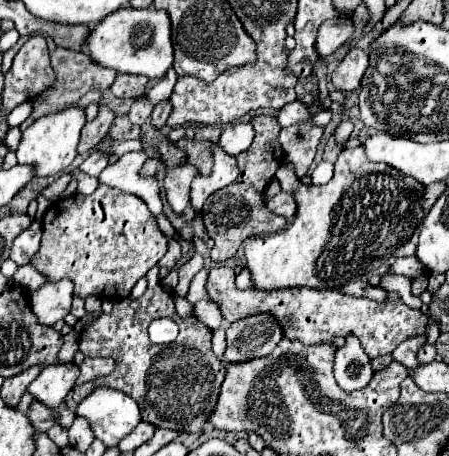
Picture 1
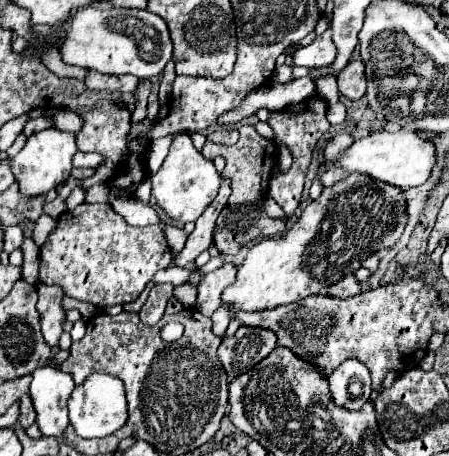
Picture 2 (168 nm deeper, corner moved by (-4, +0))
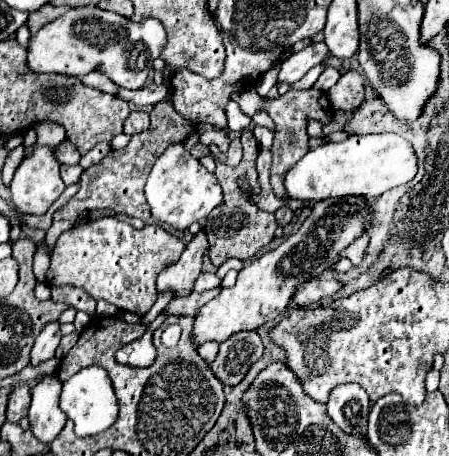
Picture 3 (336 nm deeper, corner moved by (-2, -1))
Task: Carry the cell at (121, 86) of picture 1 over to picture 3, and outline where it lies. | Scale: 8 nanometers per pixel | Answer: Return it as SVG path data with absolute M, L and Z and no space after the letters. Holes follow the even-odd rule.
M131 112L123 124L123 134L133 136L133 134L143 132L147 128L149 128L149 114L147 112Z

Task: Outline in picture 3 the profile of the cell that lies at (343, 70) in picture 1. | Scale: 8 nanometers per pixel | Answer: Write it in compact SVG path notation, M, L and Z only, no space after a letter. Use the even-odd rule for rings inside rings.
M349 70L339 78L339 82L327 92L333 110L341 112L353 112L361 106L365 100L365 84L363 76L355 70Z

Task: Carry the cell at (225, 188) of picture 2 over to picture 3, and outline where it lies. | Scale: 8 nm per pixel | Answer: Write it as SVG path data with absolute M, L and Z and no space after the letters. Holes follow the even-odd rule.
M205 232L193 236L193 240L187 244L185 252L181 254L179 262L165 268L157 276L157 292L173 292L177 298L189 296L193 292L193 284L201 272L201 258L207 252L207 240Z

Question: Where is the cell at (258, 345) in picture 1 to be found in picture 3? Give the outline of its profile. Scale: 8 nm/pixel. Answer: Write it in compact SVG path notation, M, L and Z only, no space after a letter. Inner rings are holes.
M241 332L233 340L225 340L225 344L219 346L219 356L211 364L211 370L221 384L233 386L243 380L251 364L261 358L261 352L261 336L257 332Z

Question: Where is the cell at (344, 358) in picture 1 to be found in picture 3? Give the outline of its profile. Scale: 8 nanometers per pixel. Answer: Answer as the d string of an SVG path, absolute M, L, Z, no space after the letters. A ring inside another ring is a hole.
M341 384L331 392L327 412L331 420L347 434L367 438L367 416L369 398L367 392L357 384Z

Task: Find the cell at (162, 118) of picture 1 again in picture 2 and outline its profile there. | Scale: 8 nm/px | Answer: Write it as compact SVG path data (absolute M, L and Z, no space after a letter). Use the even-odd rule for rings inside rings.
M181 133L173 139L169 147L169 155L165 157L161 169L151 177L153 181L153 195L159 203L159 207L179 225L185 225L189 221L195 221L207 203L217 195L221 177L213 165L213 161L205 159L191 143L191 137L187 133Z

